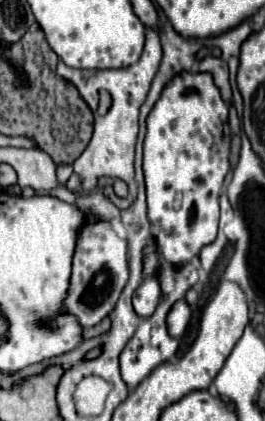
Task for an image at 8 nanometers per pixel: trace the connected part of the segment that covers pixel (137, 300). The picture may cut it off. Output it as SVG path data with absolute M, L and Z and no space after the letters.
M147 276L141 286L137 288L135 296L133 296L133 308L135 312L139 312L139 316L151 316L151 312L155 310L155 306L161 300L161 284L157 276Z

